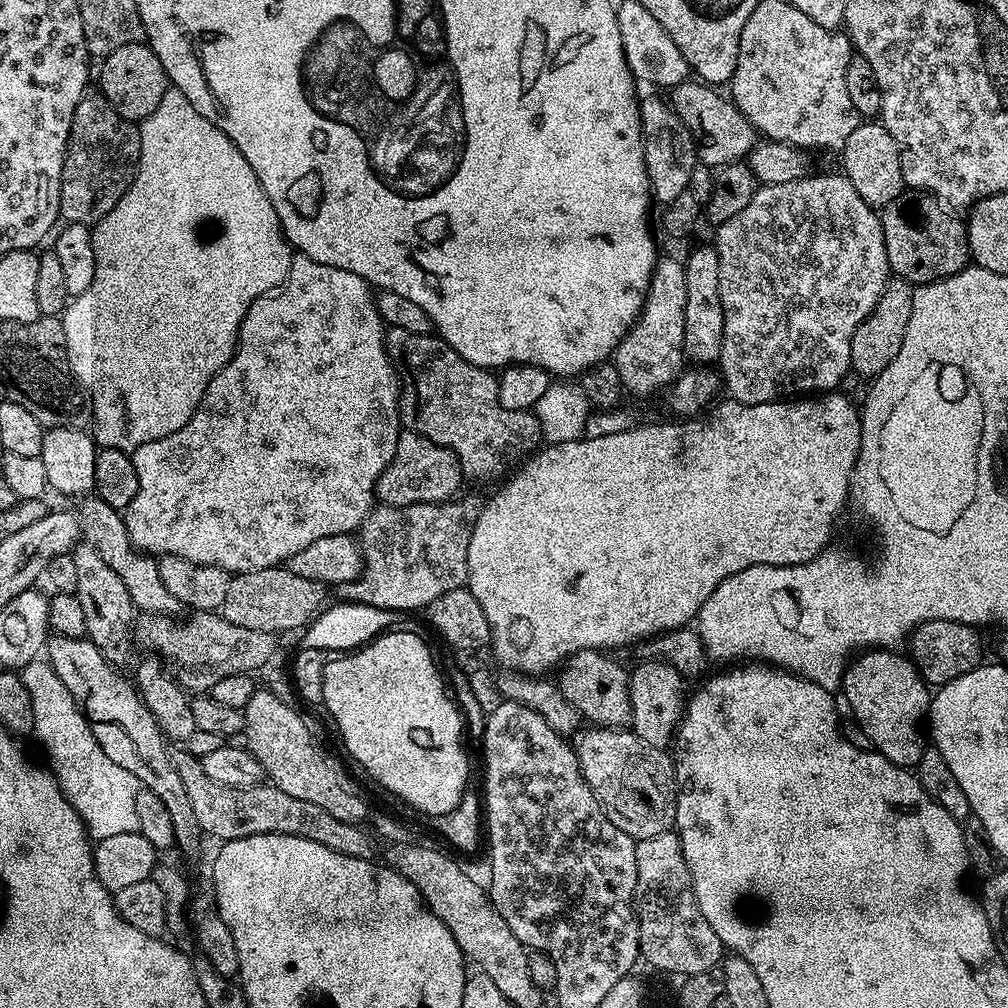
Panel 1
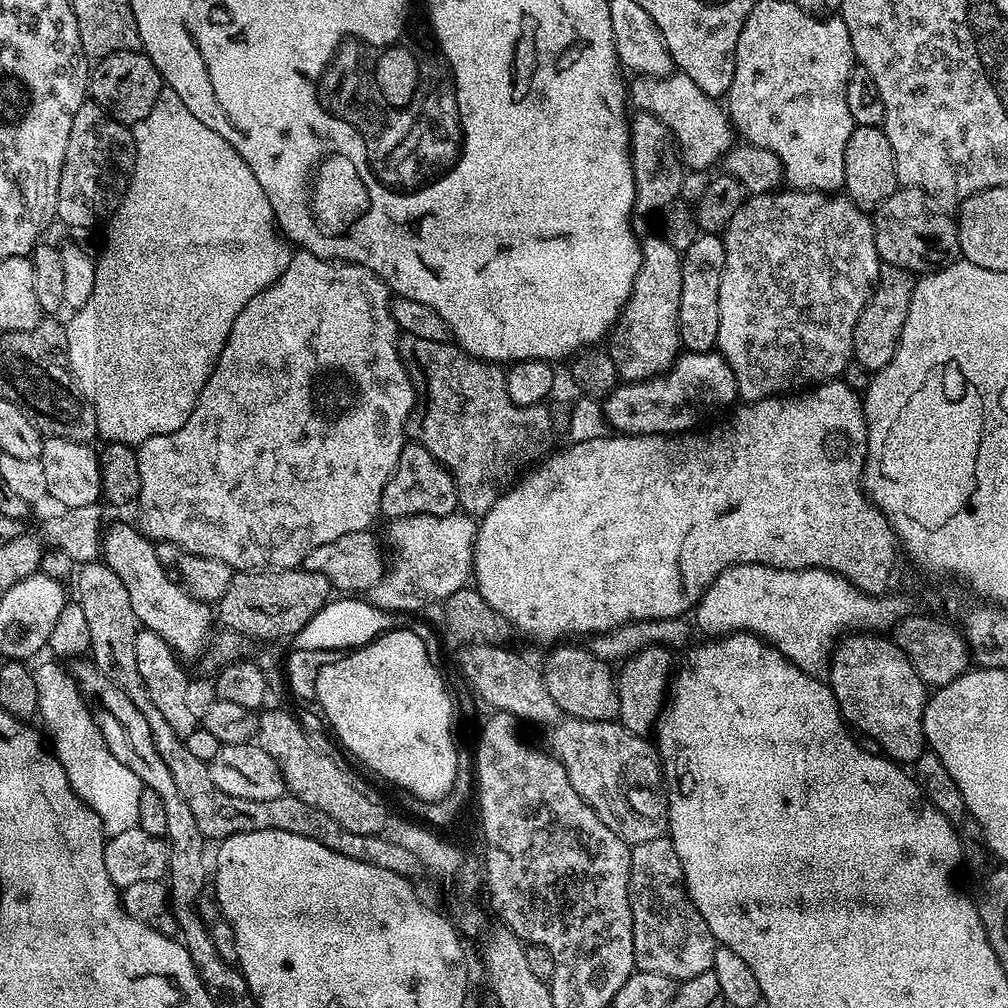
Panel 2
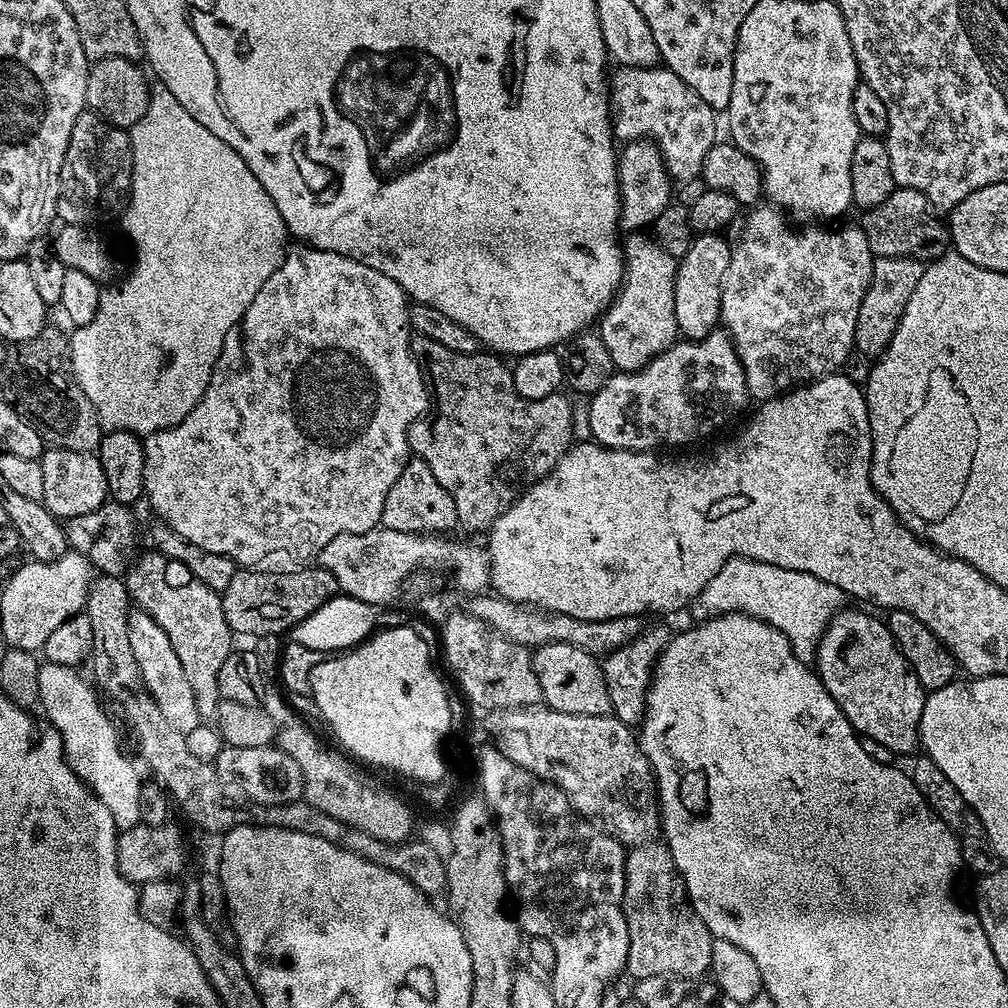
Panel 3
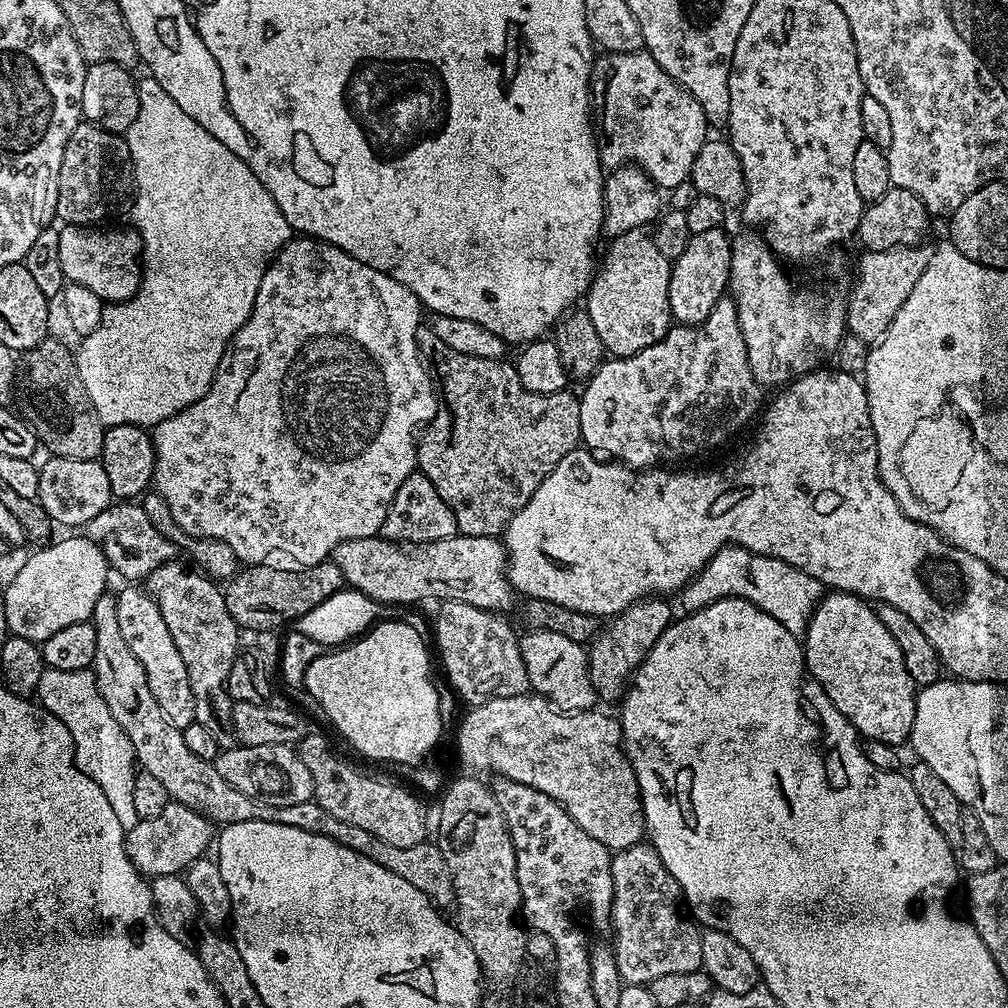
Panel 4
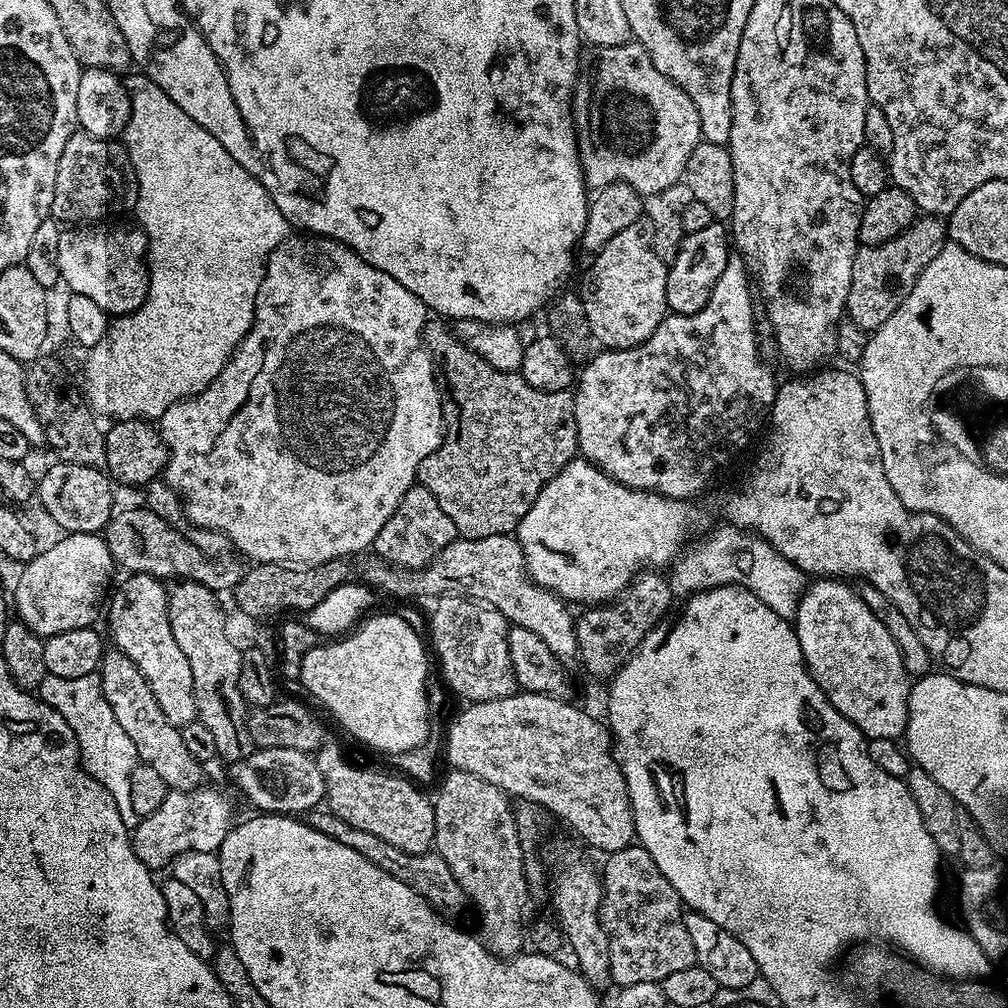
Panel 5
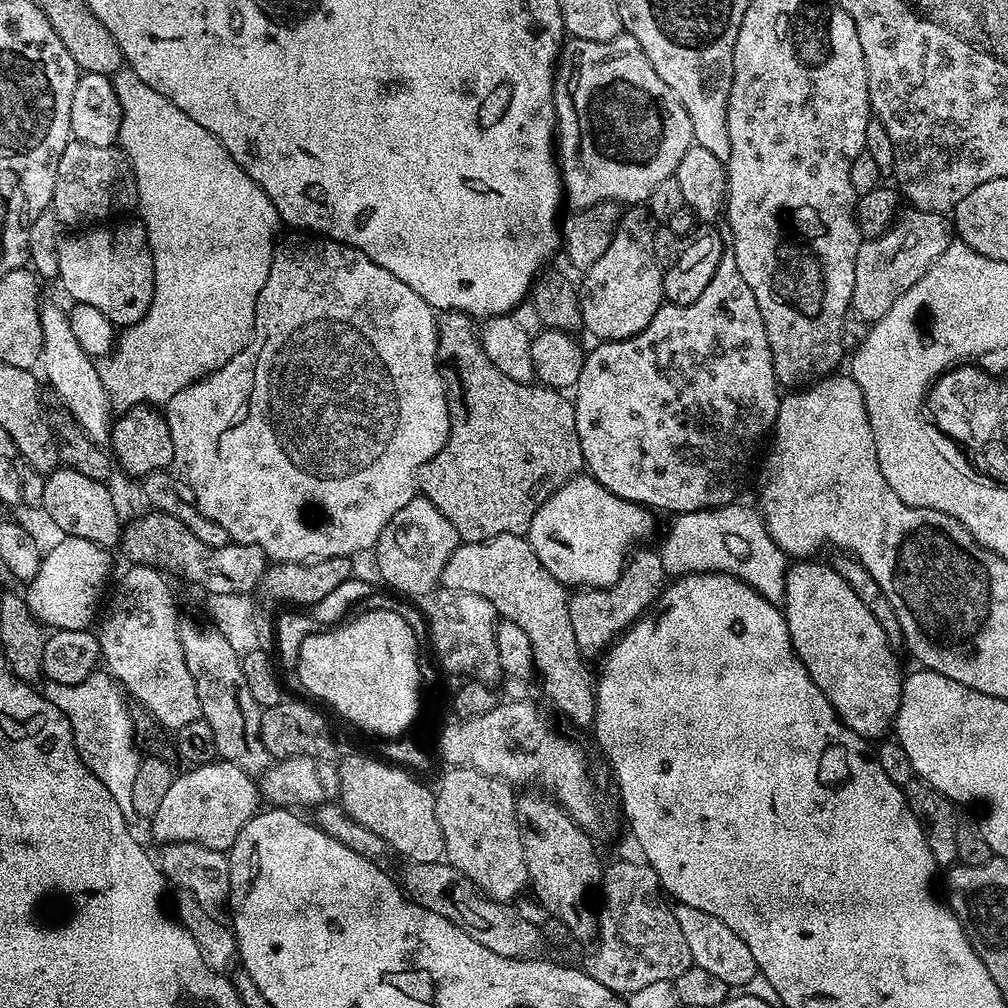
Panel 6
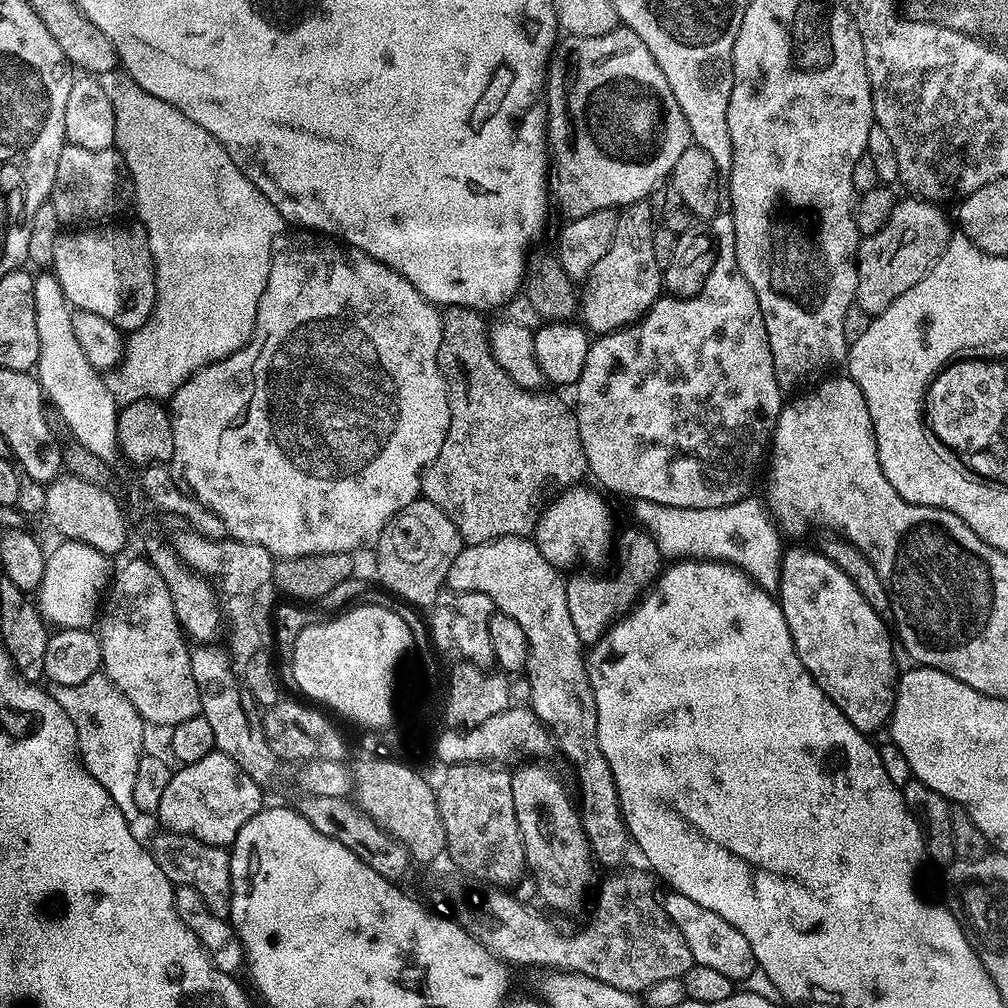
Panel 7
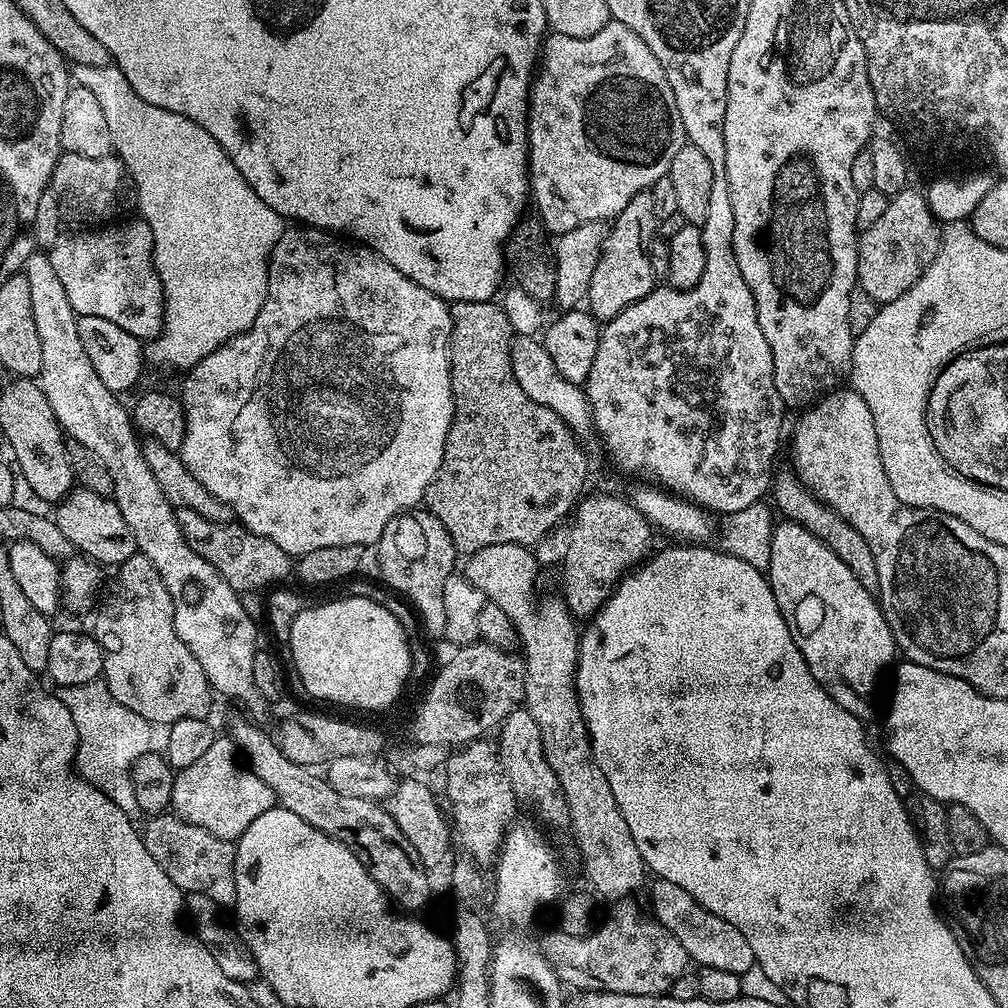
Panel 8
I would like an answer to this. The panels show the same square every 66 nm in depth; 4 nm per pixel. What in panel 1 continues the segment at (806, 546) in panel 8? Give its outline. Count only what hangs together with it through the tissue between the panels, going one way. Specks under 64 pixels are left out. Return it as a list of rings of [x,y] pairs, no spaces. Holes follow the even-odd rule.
[[[886,648],[859,653],[844,672],[842,693],[852,711],[851,719],[859,728],[866,730],[866,738],[870,738],[872,748],[900,768],[912,770],[926,747],[930,688],[911,659],[900,654]]]

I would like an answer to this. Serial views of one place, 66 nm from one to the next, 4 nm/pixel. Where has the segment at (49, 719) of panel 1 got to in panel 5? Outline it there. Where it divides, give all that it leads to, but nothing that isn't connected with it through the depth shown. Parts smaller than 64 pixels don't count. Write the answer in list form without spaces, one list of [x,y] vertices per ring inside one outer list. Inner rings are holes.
[[[99,671],[82,674],[82,678],[58,678],[46,675],[42,678],[38,689],[40,699],[44,700],[66,722],[70,722],[70,730],[74,730],[74,738],[80,747],[80,762],[84,769],[98,781],[114,798],[118,806],[118,814],[122,814],[122,822],[129,830],[140,823],[141,817],[134,814],[134,805],[130,803],[130,778],[134,774],[138,757],[134,750],[134,742],[130,742],[126,730],[122,730],[118,718],[114,718],[114,710],[110,710],[110,702],[102,694],[102,682]]]

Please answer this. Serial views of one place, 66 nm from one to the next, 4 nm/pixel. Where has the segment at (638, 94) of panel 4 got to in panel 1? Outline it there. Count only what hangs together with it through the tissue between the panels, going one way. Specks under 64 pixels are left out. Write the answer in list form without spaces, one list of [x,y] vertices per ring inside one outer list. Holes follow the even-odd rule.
[[[689,78],[677,84],[670,92],[672,109],[682,118],[696,142],[696,158],[701,164],[707,164],[713,170],[725,165],[743,161],[758,142],[756,128],[747,120],[727,95],[719,96],[715,87],[699,79]]]

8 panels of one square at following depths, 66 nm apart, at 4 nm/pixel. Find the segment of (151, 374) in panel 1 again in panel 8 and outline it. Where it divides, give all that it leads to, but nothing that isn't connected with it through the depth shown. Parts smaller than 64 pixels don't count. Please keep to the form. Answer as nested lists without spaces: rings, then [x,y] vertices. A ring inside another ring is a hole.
[[[113,63],[106,66],[75,65],[71,79],[79,87],[90,90],[106,114],[110,126],[112,146],[126,170],[132,175],[134,200],[140,204],[139,215],[154,234],[152,257],[164,291],[164,329],[146,348],[149,361],[169,364],[187,370],[194,367],[206,354],[214,354],[226,342],[242,334],[258,318],[262,302],[268,293],[268,261],[278,238],[286,230],[284,217],[279,216],[238,174],[238,166],[230,162],[226,150],[190,118],[150,106],[126,82],[126,74]]]

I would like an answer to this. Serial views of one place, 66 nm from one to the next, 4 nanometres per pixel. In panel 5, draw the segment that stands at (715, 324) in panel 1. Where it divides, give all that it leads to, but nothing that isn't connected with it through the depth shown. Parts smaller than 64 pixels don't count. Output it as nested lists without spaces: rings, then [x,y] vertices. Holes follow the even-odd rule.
[[[713,222],[703,230],[694,230],[685,235],[682,246],[678,250],[678,258],[668,265],[666,274],[666,302],[669,313],[677,316],[698,314],[702,306],[710,300],[718,278],[722,278],[722,270],[726,270],[726,262],[730,255],[730,232],[720,222]]]

